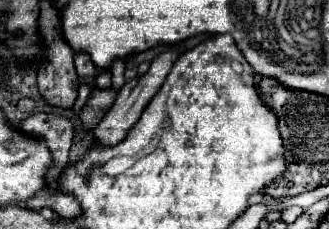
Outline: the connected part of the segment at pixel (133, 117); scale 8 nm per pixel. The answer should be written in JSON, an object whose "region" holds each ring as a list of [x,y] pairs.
{"region":[[[166,51],[166,53],[162,53],[162,55],[150,65],[148,75],[144,75],[142,79],[132,81],[132,83],[128,81],[128,83],[122,87],[122,91],[118,93],[114,105],[110,107],[110,111],[104,115],[104,119],[102,119],[102,121],[98,123],[98,127],[94,129],[94,139],[98,141],[98,145],[110,147],[110,145],[118,145],[118,143],[124,139],[124,135],[126,135],[126,133],[132,129],[132,125],[140,119],[144,107],[150,103],[150,99],[152,99],[152,97],[158,93],[158,89],[162,87],[162,83],[164,83],[164,79],[166,79],[168,71],[170,71],[170,67],[172,67],[172,63],[176,61],[176,57],[178,57],[176,51]]]}

